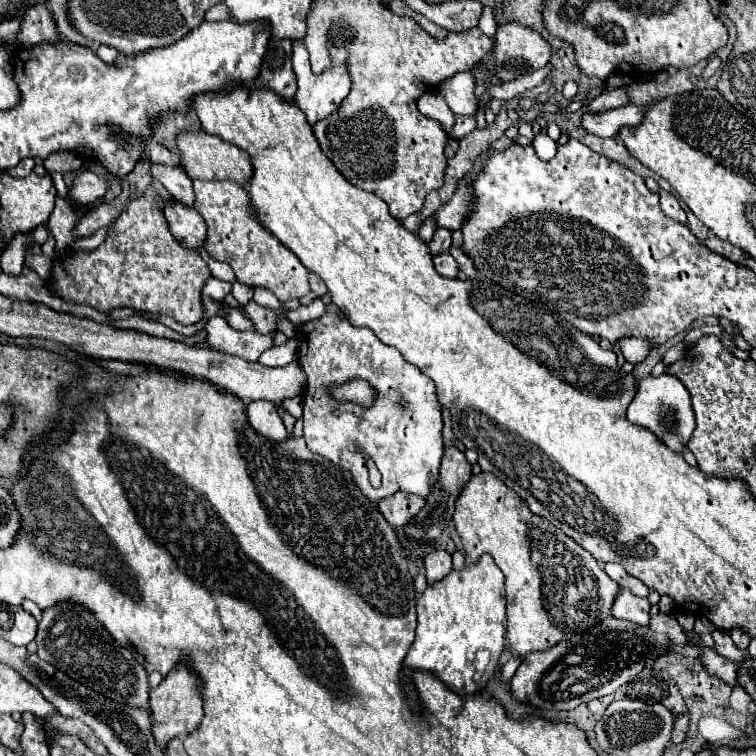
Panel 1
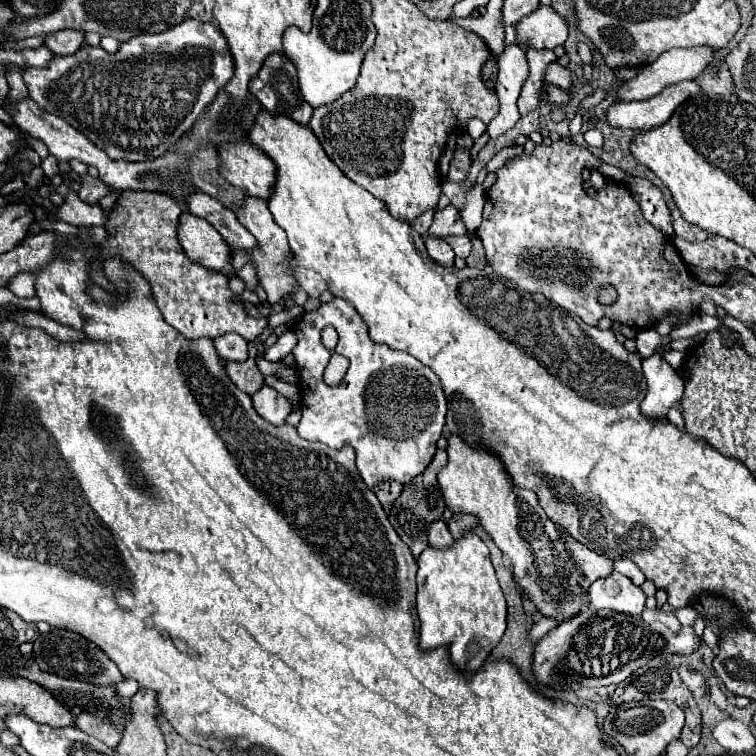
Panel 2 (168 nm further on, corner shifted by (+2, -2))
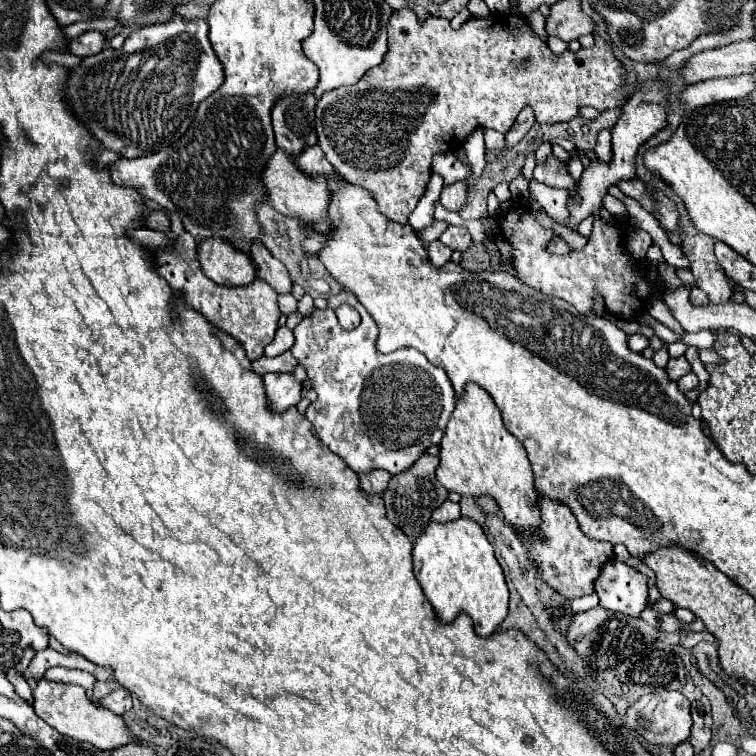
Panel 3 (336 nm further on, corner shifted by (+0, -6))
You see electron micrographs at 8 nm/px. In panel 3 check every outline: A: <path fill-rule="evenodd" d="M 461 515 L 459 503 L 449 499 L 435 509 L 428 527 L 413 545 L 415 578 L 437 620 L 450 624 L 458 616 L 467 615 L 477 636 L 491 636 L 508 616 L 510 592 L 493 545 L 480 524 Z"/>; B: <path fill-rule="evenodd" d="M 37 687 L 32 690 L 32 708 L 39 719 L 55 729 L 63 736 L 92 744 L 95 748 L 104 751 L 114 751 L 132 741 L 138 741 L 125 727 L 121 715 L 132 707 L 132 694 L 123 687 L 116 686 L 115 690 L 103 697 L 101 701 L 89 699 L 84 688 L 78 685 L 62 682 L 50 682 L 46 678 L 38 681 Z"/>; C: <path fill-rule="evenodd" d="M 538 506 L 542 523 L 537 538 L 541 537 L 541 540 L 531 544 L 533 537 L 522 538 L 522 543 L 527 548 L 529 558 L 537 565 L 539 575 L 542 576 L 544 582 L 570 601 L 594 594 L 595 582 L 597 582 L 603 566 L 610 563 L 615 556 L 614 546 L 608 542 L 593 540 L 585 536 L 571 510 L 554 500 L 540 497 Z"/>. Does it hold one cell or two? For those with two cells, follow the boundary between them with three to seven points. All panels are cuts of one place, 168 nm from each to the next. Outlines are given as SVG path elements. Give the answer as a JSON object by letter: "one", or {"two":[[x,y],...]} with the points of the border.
{"A":{"two":[[461,517],[447,523],[430,521]]},"B":{"two":[[92,699],[95,704],[107,707],[120,715]]},"C":"one"}

